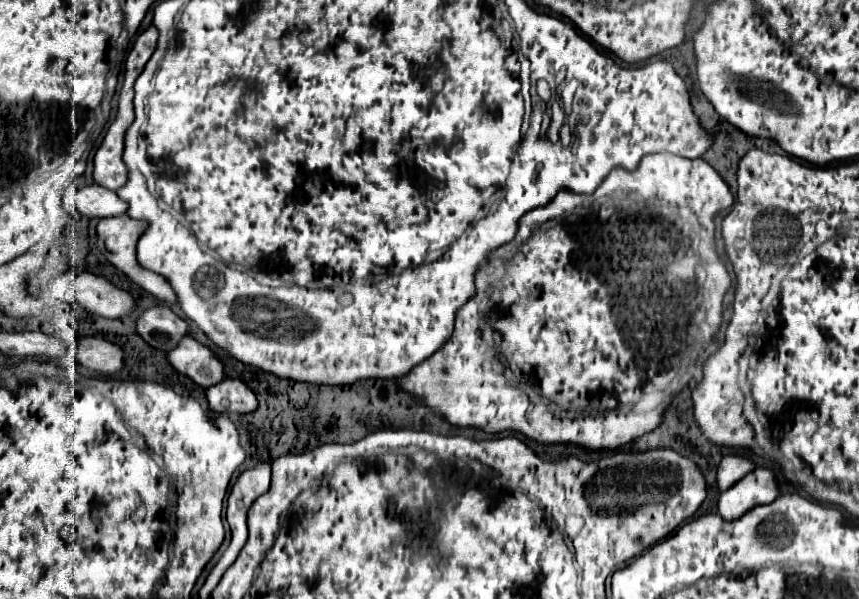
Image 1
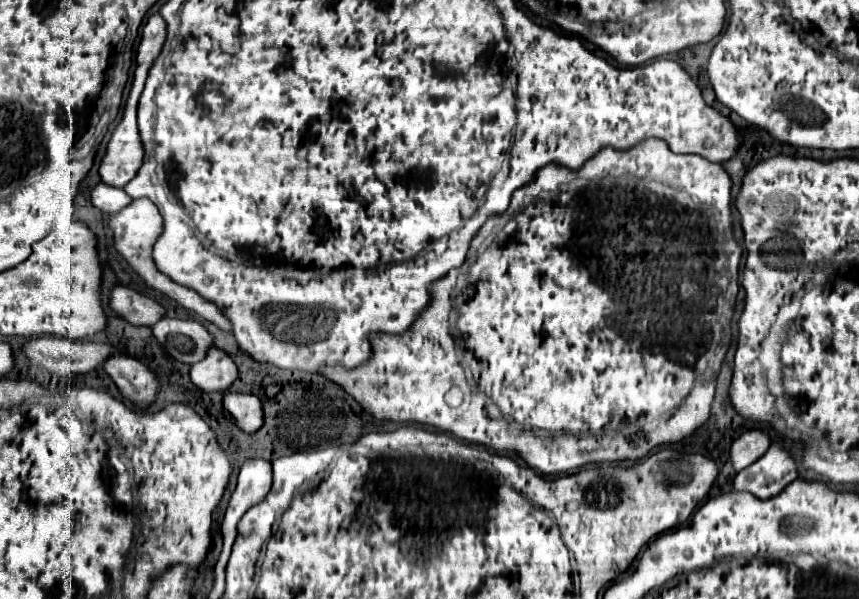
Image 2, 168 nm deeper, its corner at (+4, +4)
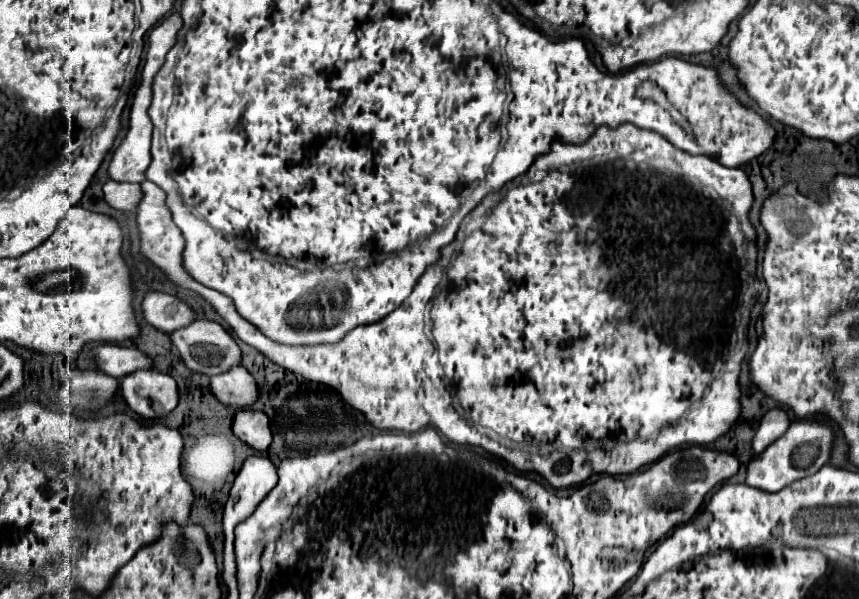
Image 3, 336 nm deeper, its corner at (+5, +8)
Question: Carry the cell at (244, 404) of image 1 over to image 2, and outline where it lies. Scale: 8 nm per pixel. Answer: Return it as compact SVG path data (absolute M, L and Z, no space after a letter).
M225 392L223 406L225 406L225 412L235 420L237 428L243 430L245 434L255 434L261 428L263 410L257 396Z

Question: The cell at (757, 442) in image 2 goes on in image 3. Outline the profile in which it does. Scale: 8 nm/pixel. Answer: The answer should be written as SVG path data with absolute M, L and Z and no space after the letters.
M770 410L764 414L764 418L760 420L760 426L752 438L752 450L754 454L760 454L762 450L766 450L766 446L772 444L772 440L780 438L790 426L790 420L786 416L784 410Z

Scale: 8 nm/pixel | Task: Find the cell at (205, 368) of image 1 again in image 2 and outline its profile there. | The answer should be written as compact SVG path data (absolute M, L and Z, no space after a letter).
M211 348L205 360L191 366L191 380L203 392L225 392L237 376L237 364L219 348Z

